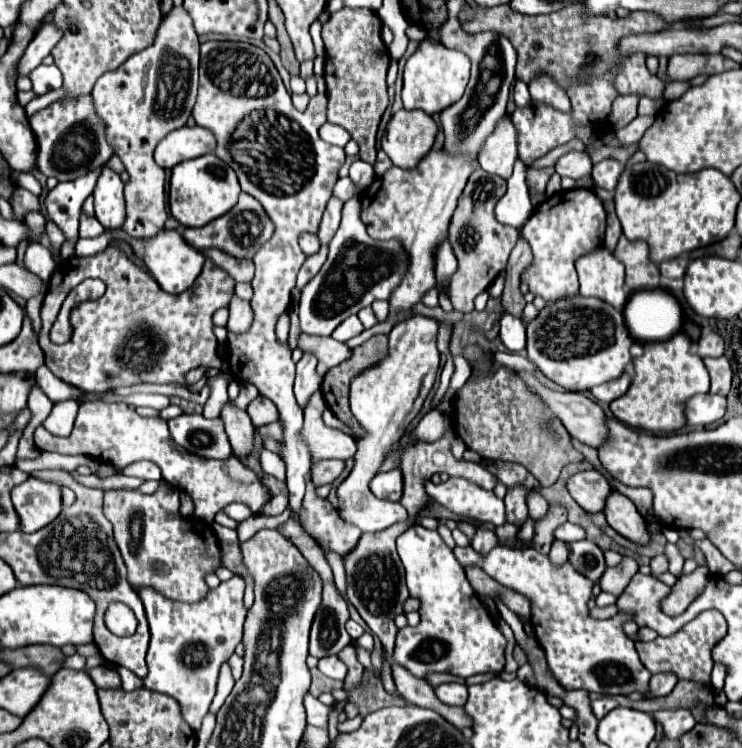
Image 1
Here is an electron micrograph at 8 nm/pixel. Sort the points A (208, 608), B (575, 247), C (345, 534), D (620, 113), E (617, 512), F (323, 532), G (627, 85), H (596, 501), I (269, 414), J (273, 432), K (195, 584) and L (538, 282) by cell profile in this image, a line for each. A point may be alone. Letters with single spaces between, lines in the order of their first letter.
A
B L
C F
D
E
G
H
I
J
K

